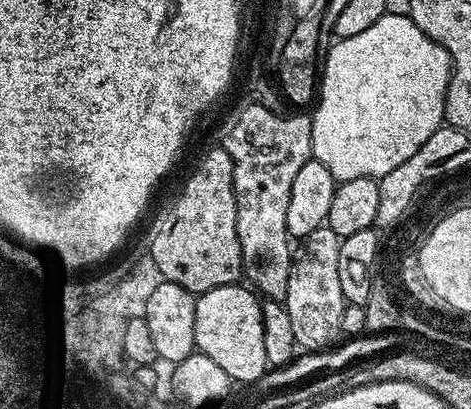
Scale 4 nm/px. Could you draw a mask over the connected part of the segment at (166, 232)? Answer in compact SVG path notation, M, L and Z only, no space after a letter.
M220 146L194 168L186 180L178 201L151 235L151 256L163 281L184 290L201 294L216 286L239 283L242 276L240 238L236 234L236 210L232 160Z

